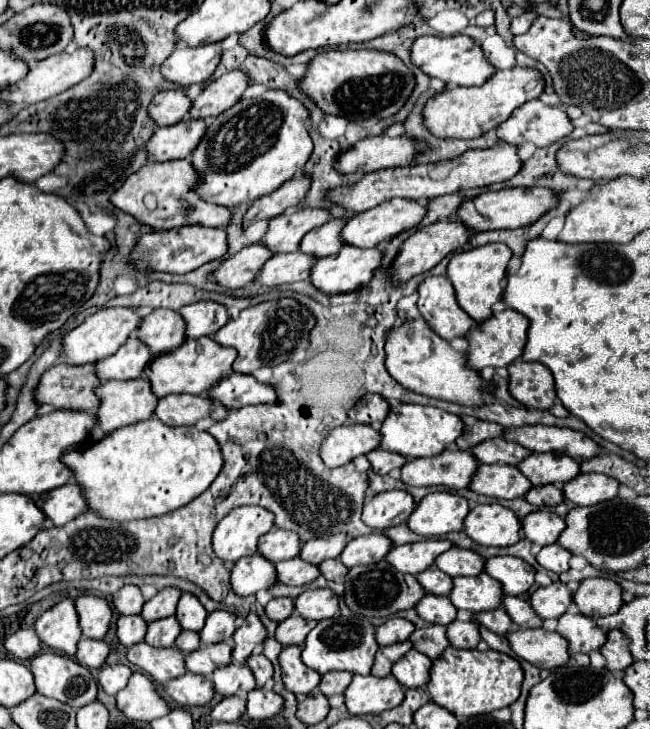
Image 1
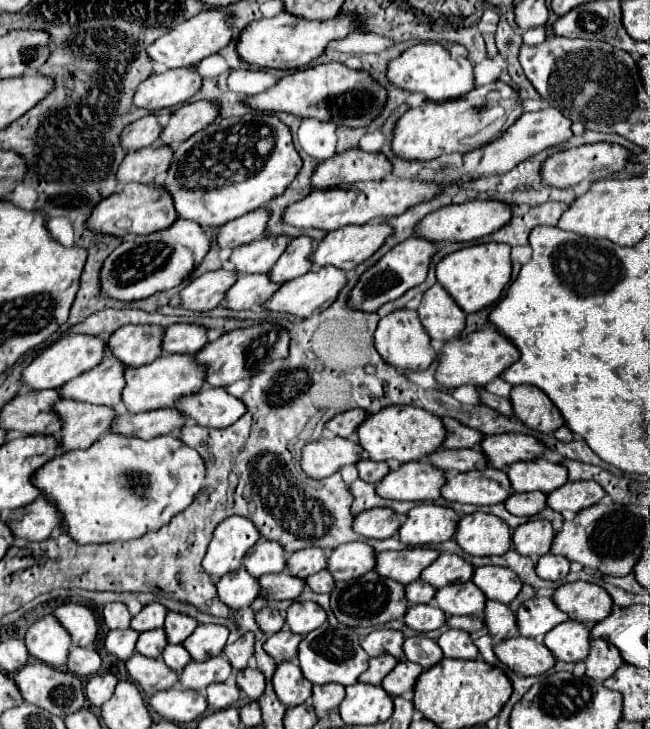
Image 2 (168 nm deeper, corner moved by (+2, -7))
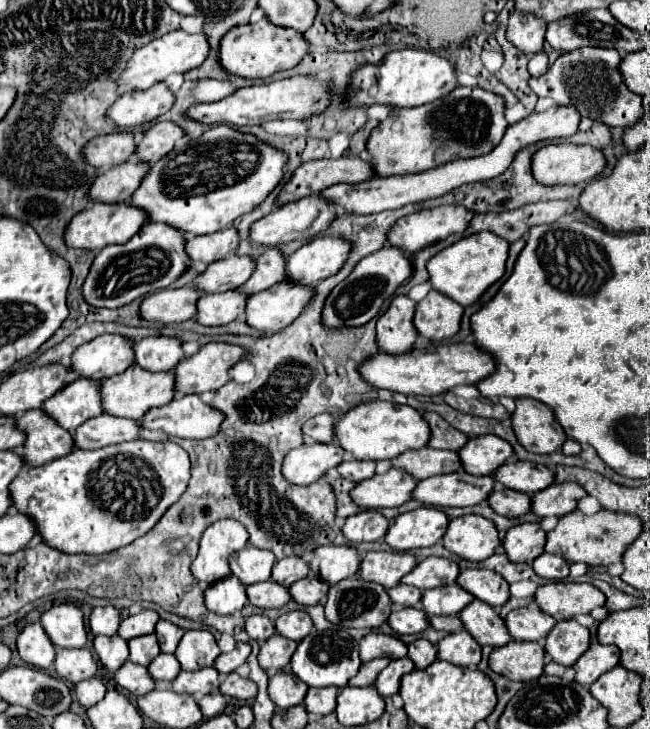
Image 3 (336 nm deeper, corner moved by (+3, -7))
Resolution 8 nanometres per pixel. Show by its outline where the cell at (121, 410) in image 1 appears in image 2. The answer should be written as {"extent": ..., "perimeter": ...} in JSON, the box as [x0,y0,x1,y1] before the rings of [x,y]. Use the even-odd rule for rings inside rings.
{"extent":[55,400,117,450],"perimeter":[[[59,400],[55,412],[63,418],[61,446],[65,450],[89,448],[99,436],[111,432],[117,410],[97,404],[79,404],[73,400]]]}

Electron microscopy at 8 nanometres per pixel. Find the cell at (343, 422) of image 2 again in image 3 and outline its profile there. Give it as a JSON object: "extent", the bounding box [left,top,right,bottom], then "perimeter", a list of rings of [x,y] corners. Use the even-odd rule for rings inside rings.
{"extent":[302,414,336,444],"perimeter":[[[318,414],[302,426],[302,432],[310,436],[314,442],[330,444],[334,442],[334,422],[336,418],[332,414]]]}

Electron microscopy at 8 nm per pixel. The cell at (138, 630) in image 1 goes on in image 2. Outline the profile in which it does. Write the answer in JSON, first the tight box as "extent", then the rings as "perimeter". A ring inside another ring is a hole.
{"extent":[105,628,139,660],"perimeter":[[[133,628],[111,630],[105,638],[105,648],[107,648],[107,652],[115,654],[119,660],[127,660],[135,652],[137,638],[139,638],[139,632],[135,632]]]}

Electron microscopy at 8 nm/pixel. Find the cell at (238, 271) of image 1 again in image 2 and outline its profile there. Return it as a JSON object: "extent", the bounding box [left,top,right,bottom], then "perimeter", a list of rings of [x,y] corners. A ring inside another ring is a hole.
{"extent":[181,268,237,310],"perimeter":[[[219,268],[213,272],[205,272],[203,276],[195,278],[189,286],[181,290],[181,306],[189,310],[211,310],[221,306],[223,296],[227,294],[227,288],[235,284],[237,276],[235,272],[227,268]]]}

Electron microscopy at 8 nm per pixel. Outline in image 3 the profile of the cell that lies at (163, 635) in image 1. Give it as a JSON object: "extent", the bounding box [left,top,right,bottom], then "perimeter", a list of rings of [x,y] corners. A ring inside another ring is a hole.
{"extent":[128,634,160,666],"perimeter":[[[154,634],[130,640],[128,648],[130,648],[130,658],[128,660],[134,662],[134,664],[140,664],[140,666],[148,666],[150,660],[154,660],[160,654],[158,640],[156,640]]]}

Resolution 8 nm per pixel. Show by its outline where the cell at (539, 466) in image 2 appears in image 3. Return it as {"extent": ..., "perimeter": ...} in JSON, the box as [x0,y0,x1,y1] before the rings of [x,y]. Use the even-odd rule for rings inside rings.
{"extent":[494,462,554,494],"perimeter":[[[506,462],[494,472],[494,480],[500,482],[502,486],[524,492],[524,494],[534,494],[550,484],[554,484],[554,472],[548,470],[542,464],[532,464],[532,462]]]}

